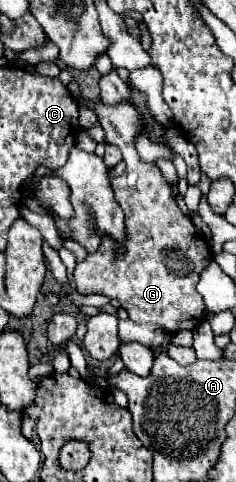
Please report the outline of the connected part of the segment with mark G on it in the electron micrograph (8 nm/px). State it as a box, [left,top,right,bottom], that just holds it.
[74,101,212,333]

